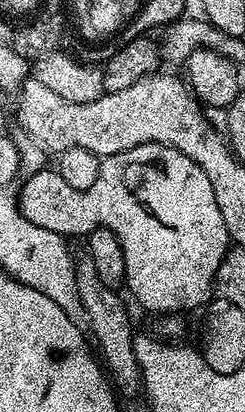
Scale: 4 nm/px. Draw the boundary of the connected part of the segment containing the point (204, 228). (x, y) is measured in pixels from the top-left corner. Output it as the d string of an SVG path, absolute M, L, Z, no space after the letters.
M150 142L149 144L141 144L129 148L125 152L117 152L113 156L102 159L97 172L97 180L93 180L93 185L87 190L78 190L73 188L65 180L61 180L58 169L44 168L36 170L26 175L27 183L23 186L23 191L18 191L17 201L19 203L19 211L31 221L37 224L37 228L49 228L49 232L57 232L64 236L72 236L71 234L80 234L86 236L91 231L96 230L98 226L109 228L117 236L117 240L121 240L122 251L125 252L125 266L127 272L126 289L131 289L131 294L144 306L147 310L152 310L155 316L164 314L182 315L183 310L195 310L204 305L212 297L213 287L215 286L215 277L221 268L221 260L227 255L229 249L229 239L227 237L227 229L225 228L225 220L221 220L221 208L217 208L217 196L213 196L213 184L209 184L209 176L205 176L205 172L193 160L189 160L189 156L185 156L185 152L181 152L172 146L166 146L160 142Z

